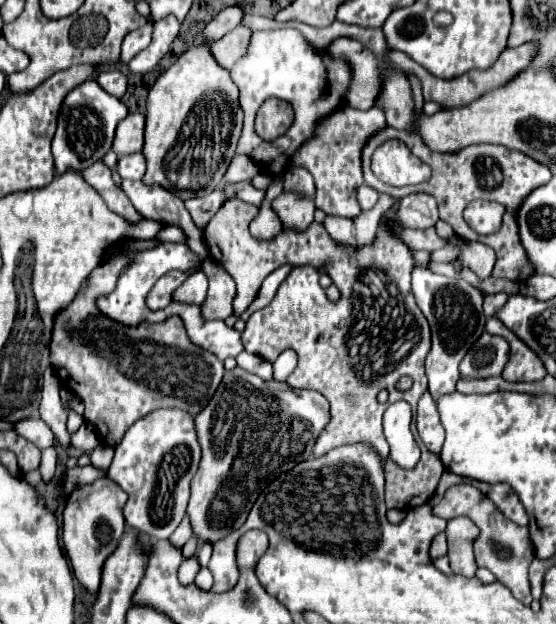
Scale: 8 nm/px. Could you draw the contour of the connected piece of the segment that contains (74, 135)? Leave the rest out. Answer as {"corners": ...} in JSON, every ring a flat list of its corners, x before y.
{"corners":[[86,80,84,84,76,86,64,98,64,104,62,104,62,110,58,116,58,130,52,140,56,172,60,174,66,168,74,168,80,172,80,170,92,166,94,162,102,160,106,156,106,152,112,148,118,122,124,120,126,116,128,116,128,106,120,98,102,90,96,80]]}

